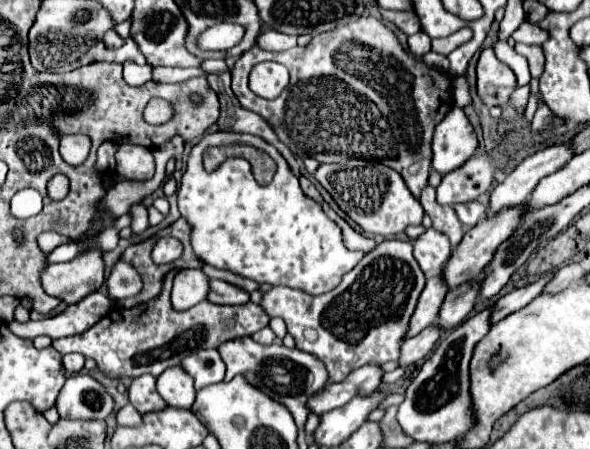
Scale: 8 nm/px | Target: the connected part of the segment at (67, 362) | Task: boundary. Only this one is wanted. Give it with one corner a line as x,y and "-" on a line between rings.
77,353
63,355
63,365
65,365
65,371
67,373
81,373
83,371
83,365
85,365
85,357
83,355
77,355

